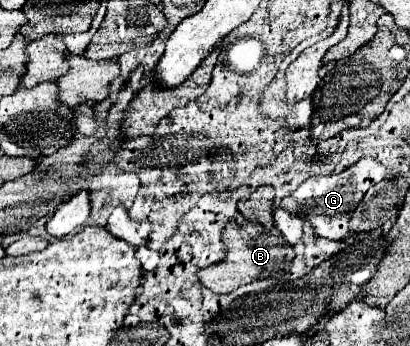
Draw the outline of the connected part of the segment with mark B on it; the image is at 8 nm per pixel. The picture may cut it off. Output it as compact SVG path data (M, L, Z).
M247 221L245 225L227 225L225 233L225 249L227 249L227 259L223 263L211 265L207 269L199 271L199 279L205 287L209 287L215 293L231 293L241 285L253 283L257 279L265 279L265 277L283 277L293 259L295 259L295 251L293 247L285 241L285 237L273 227L267 229L259 223L251 223Z

